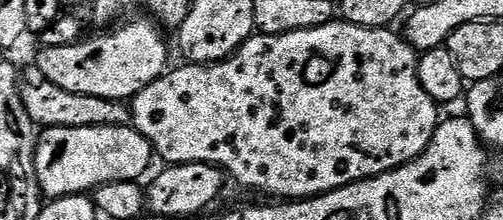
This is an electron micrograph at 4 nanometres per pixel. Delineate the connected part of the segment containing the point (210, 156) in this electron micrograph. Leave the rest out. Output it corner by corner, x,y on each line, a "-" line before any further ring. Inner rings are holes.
338,18
333,22
325,24
324,26
316,26
308,30
300,30
299,32
286,32
283,36
268,36
265,34
255,34
250,39
244,41
242,45
234,51
233,56
229,56
226,60
221,60
218,64
187,64
183,63
182,68
171,67
168,74
163,74
156,82
152,82
148,86
144,86
144,90
137,92
132,98
132,127
134,127
140,134
144,134
144,138
148,138
148,142
153,146
157,159
165,162
167,165
172,164
211,164
217,168
223,169
225,175
231,181
234,180
238,184
243,184
246,188
255,188
258,192
263,192
266,196
274,196
270,198
277,198
282,202
297,202
300,200
308,200
311,196
322,196
325,192
335,192
349,184
355,184
358,180
367,180
373,176
379,176
385,172
396,170
400,166
404,166
408,162
412,162
416,158
420,158
420,154
424,154
428,150
428,142
432,142
432,138
436,134
440,123
439,105
435,104
432,98
428,98
428,94
424,91
424,86
420,86
420,78
418,77
418,58
419,53
414,51
406,39
401,35
398,36
394,30
390,28
365,28
359,24
351,24
345,19

